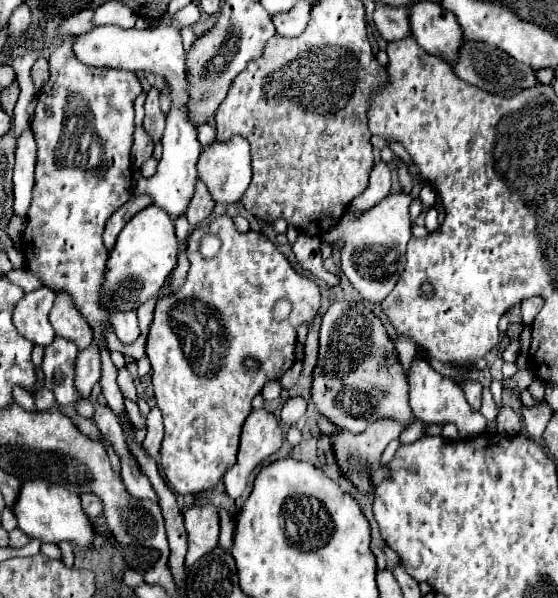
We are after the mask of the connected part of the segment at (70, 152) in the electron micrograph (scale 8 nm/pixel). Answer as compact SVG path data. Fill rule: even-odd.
M66 38L48 58L50 78L38 92L36 110L32 116L32 132L38 146L36 172L34 172L34 190L32 202L26 216L24 228L24 252L28 258L28 270L36 274L44 286L52 290L64 290L72 296L76 308L86 318L92 328L92 340L100 350L100 388L106 398L108 408L120 416L124 412L124 398L116 390L116 366L110 360L110 350L106 346L106 330L110 328L110 314L102 304L100 296L104 288L104 268L108 262L108 252L102 244L102 232L106 220L128 202L132 196L132 138L134 138L134 100L142 94L140 80L136 74L120 72L112 68L98 68L80 62L72 54L76 38Z

